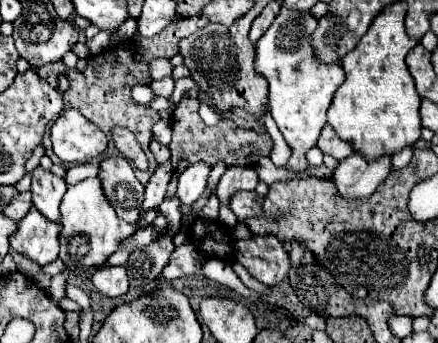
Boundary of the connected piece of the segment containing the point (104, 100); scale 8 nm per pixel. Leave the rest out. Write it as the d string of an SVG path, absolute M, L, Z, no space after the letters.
M115 45L115 47L119 47L119 49L107 49L107 51L99 53L99 55L89 55L87 57L87 69L83 73L79 73L77 69L63 67L63 61L55 61L55 63L43 65L37 71L39 71L39 75L45 75L47 73L49 79L57 79L57 75L61 75L61 73L67 75L67 79L69 79L69 91L63 93L65 107L79 109L89 121L93 121L99 129L103 129L107 133L111 133L111 129L115 129L115 127L125 127L125 129L129 129L137 137L141 149L145 151L145 155L149 159L149 169L147 171L135 169L135 175L137 175L137 179L143 185L147 185L149 177L153 175L153 171L157 167L155 157L149 151L149 143L153 139L151 129L159 121L159 115L151 107L145 107L145 105L135 103L133 97L131 97L131 87L133 85L139 85L139 83L151 83L151 79L139 73L139 69L143 65L147 65L147 63L145 61L139 61L137 63L133 49L129 49L127 45Z

